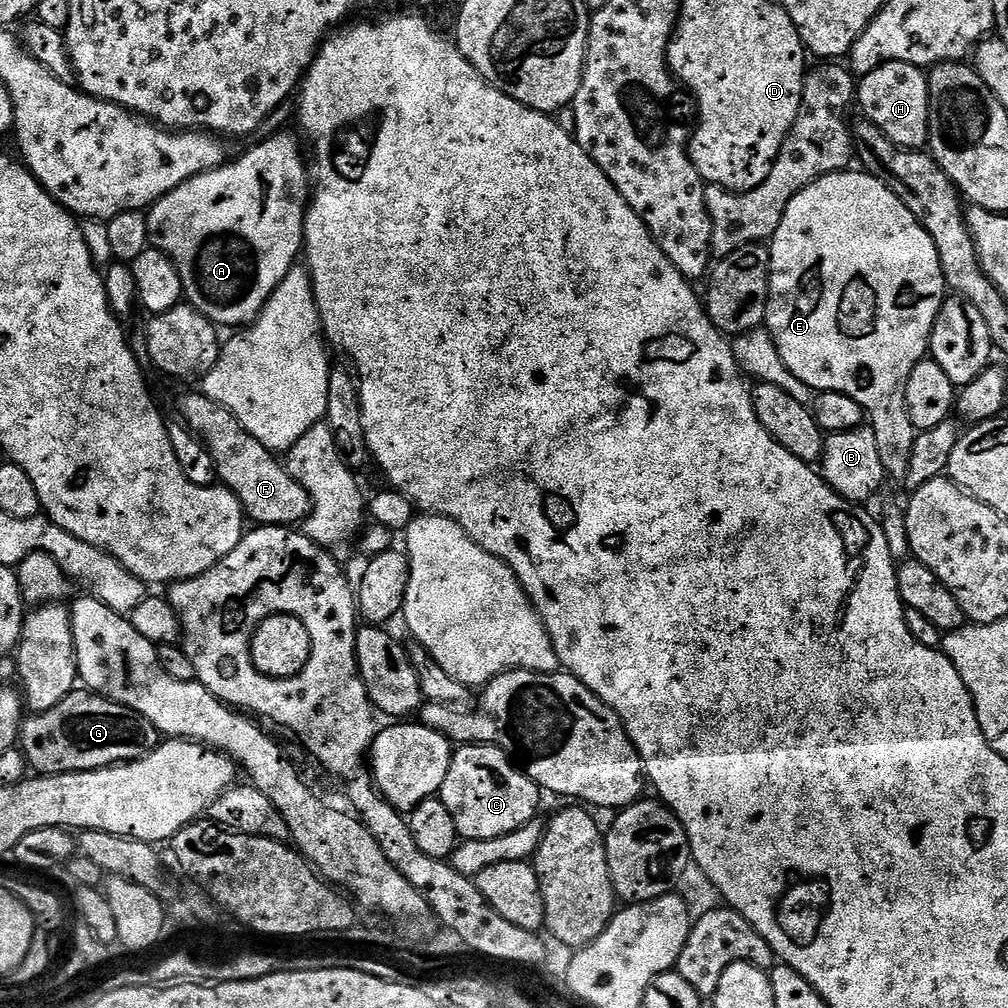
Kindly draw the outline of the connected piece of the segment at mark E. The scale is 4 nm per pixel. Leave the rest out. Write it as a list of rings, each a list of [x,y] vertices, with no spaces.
[[[845,170],[843,172],[831,172],[806,186],[793,198],[790,206],[786,206],[786,214],[782,214],[782,222],[778,230],[772,235],[770,241],[770,266],[768,267],[768,309],[766,310],[766,327],[771,332],[774,342],[778,346],[778,354],[782,362],[806,386],[812,388],[813,393],[837,392],[846,394],[862,406],[865,417],[870,421],[874,430],[874,438],[878,438],[878,455],[882,457],[885,477],[903,481],[908,463],[910,462],[910,450],[914,450],[917,430],[910,422],[910,414],[906,410],[906,382],[910,378],[910,370],[918,366],[920,360],[925,359],[930,352],[930,341],[934,322],[938,318],[940,308],[946,299],[946,285],[942,266],[938,258],[938,250],[934,246],[934,238],[926,234],[923,226],[910,214],[906,205],[889,190],[876,176],[869,176],[863,170]]]

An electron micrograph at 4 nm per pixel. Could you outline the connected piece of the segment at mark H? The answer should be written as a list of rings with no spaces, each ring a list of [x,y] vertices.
[[[890,62],[878,66],[870,74],[859,77],[858,80],[858,108],[862,111],[863,119],[868,120],[874,126],[878,126],[878,130],[882,130],[882,134],[886,134],[886,138],[890,138],[890,142],[894,142],[899,148],[910,148],[920,150],[929,143],[928,133],[928,77],[925,69],[916,68],[912,64],[906,62]]]

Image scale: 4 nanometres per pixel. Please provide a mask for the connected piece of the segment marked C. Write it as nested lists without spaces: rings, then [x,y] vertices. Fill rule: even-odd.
[[[465,744],[452,753],[446,782],[442,782],[438,799],[450,810],[456,834],[460,840],[502,838],[530,821],[537,819],[536,807],[540,804],[541,789],[510,757],[491,744]]]

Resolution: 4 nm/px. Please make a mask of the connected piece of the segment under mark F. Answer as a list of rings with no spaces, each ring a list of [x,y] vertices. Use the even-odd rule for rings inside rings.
[[[197,394],[182,397],[176,404],[176,412],[184,419],[185,426],[208,447],[208,456],[220,475],[219,483],[240,499],[245,517],[253,525],[269,528],[300,526],[311,514],[314,509],[312,495],[288,473],[281,461],[280,464],[276,461],[279,459],[270,449],[245,430],[230,410],[206,395]]]

